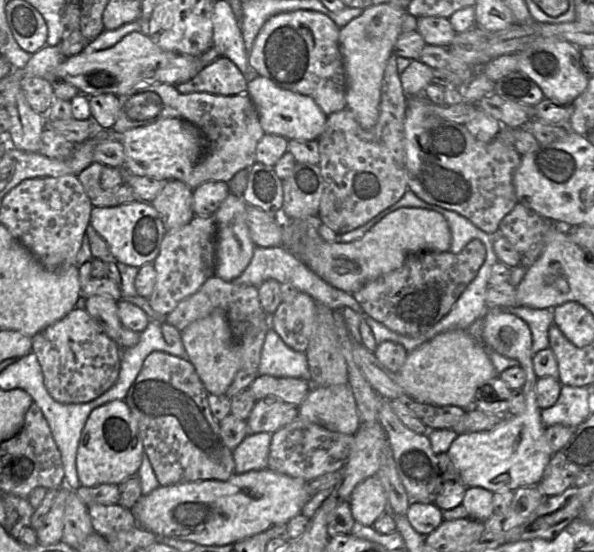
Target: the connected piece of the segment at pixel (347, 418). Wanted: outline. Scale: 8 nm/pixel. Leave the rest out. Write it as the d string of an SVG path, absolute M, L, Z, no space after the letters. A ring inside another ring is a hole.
M348 384L312 386L299 413L305 420L343 434L355 435L360 427L357 404Z

